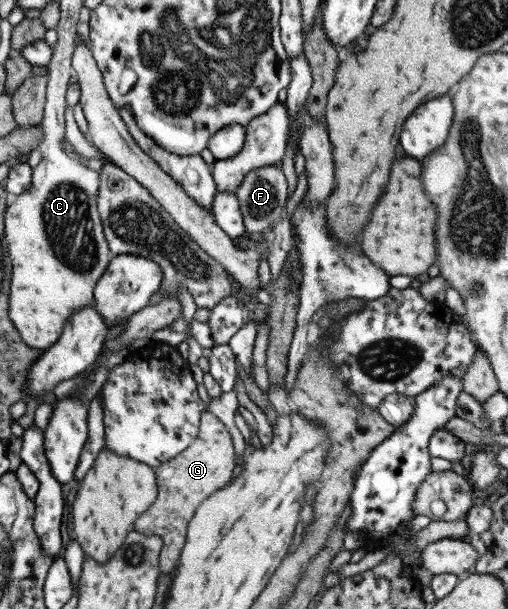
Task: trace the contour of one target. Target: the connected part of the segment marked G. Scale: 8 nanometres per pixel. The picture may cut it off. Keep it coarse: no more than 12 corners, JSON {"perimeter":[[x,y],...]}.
{"perimeter":[[205,409],[189,447],[155,468],[134,529],[172,575],[189,521],[233,478],[232,436]]}

